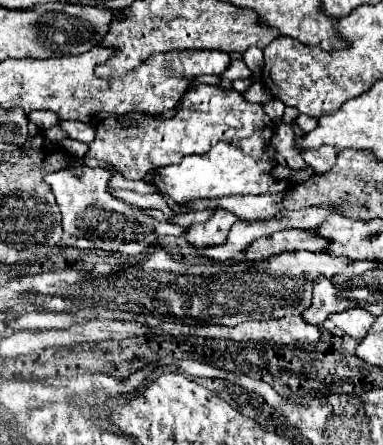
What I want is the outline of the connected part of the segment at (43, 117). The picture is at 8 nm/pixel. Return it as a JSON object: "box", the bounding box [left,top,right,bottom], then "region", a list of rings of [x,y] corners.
{"box":[28,111,60,131],"region":[[[32,111],[32,113],[28,113],[28,117],[30,117],[30,121],[36,123],[42,131],[60,125],[60,117],[58,117],[54,111]]]}

